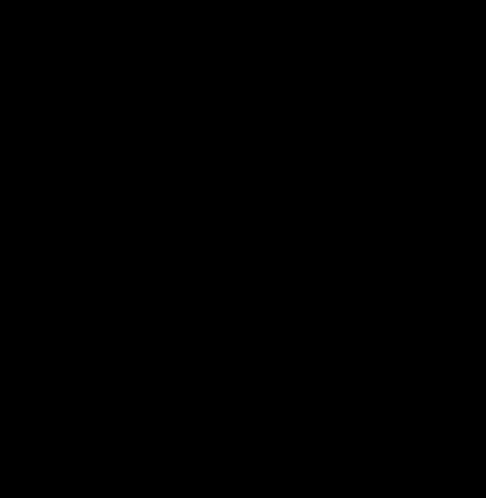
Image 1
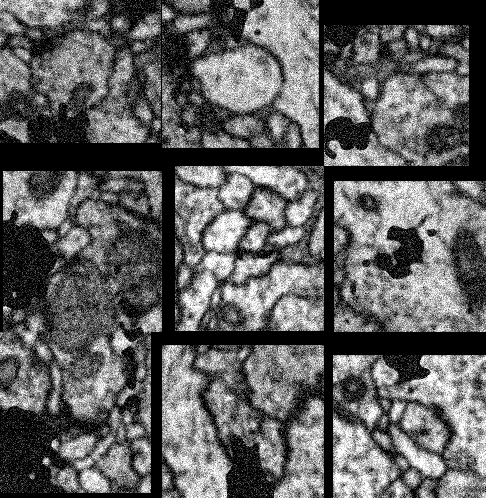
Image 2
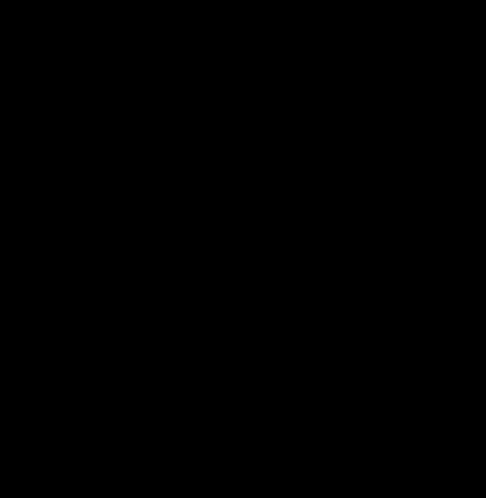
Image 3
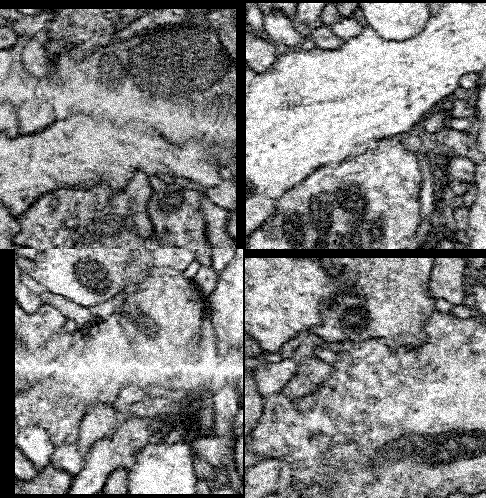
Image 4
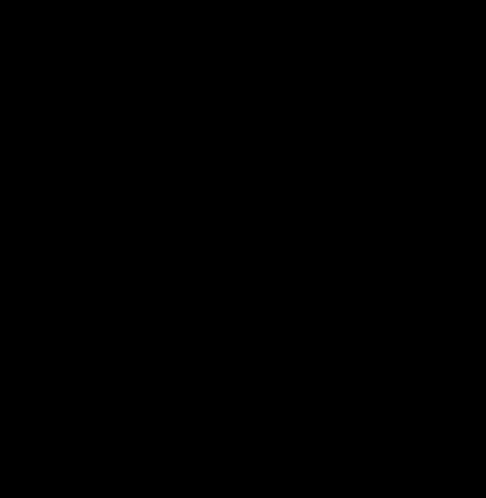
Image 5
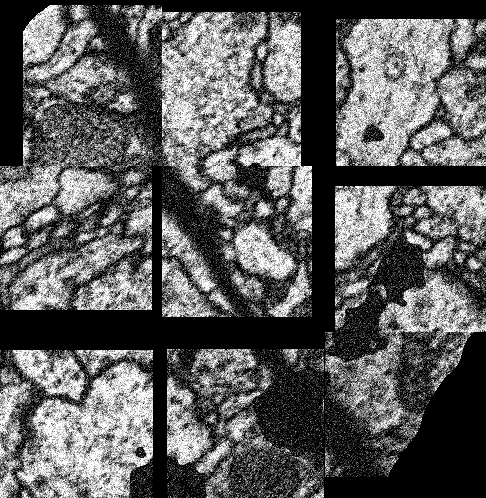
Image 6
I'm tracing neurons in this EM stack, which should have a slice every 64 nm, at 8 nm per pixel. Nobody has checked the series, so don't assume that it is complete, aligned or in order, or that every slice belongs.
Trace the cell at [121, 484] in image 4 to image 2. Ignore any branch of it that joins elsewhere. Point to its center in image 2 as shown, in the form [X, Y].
[243, 126]

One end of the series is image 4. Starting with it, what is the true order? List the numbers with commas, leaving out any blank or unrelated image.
4, 2, 6

